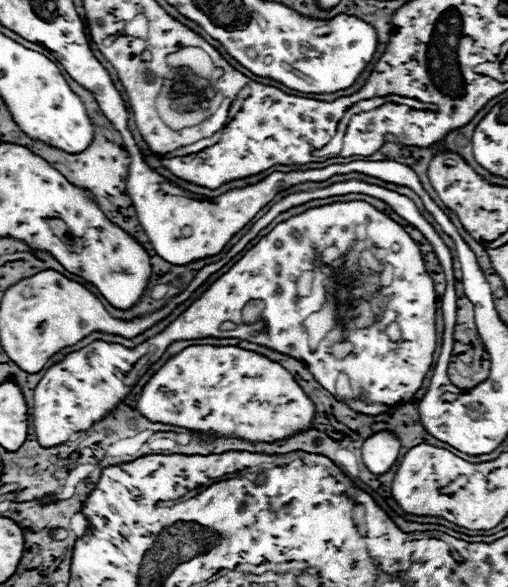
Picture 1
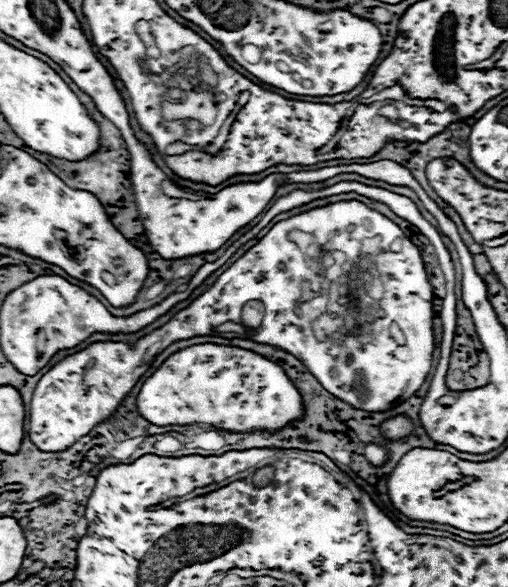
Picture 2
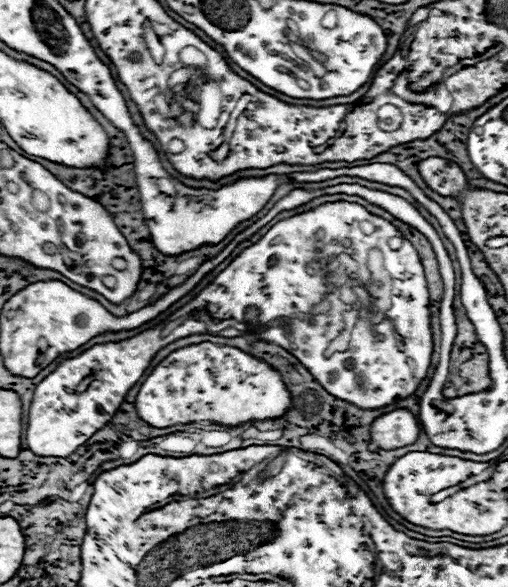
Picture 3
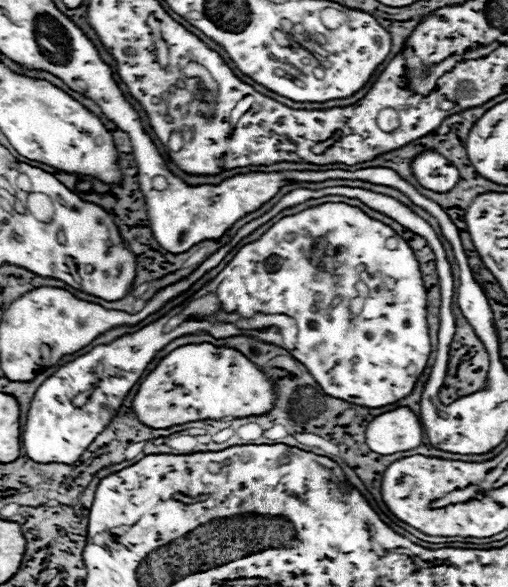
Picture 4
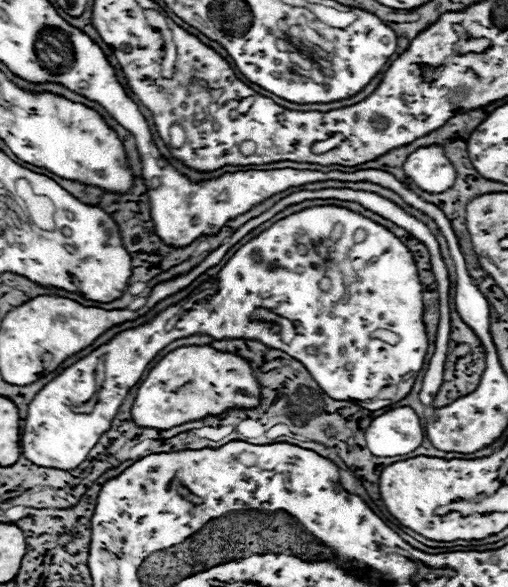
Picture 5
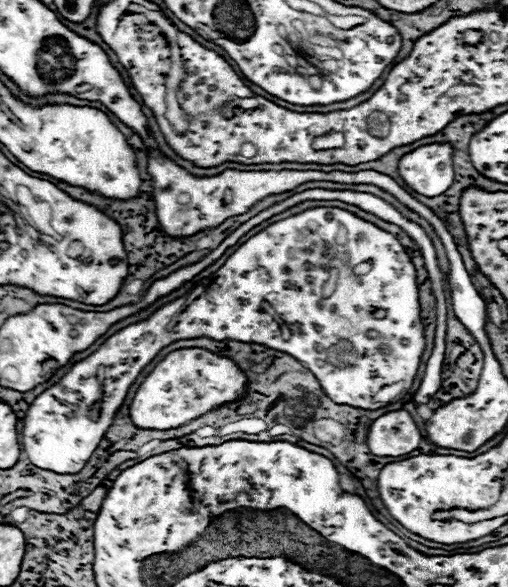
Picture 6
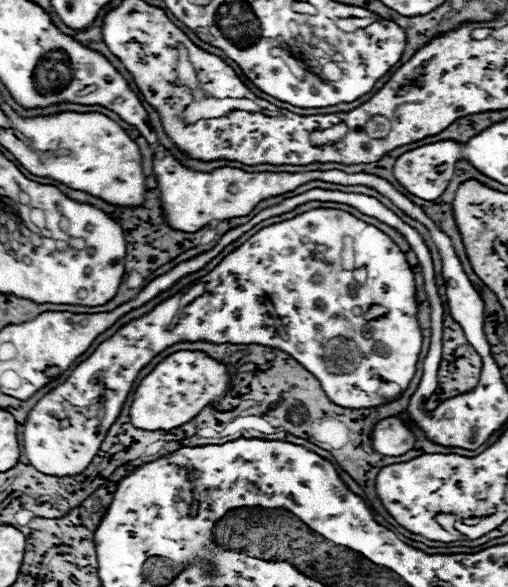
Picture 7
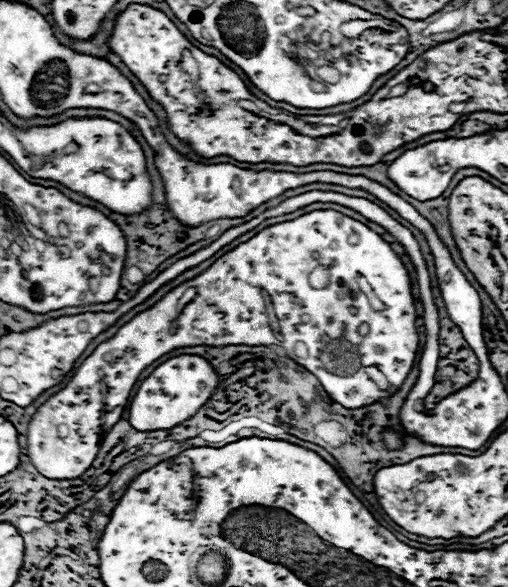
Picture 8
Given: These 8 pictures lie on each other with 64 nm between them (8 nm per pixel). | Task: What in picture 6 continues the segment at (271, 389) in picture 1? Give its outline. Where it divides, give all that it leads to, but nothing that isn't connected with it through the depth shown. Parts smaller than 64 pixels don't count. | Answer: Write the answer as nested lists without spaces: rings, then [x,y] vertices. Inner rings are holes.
[[[182,348],[170,352],[136,390],[130,404],[132,424],[144,430],[170,430],[236,400],[244,394],[246,376],[230,358],[220,358],[204,348]]]

